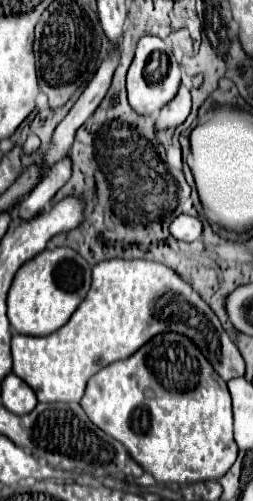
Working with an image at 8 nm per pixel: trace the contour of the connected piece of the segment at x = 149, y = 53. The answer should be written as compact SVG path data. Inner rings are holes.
M144 36L136 46L136 56L130 64L126 88L128 88L128 102L138 114L156 114L162 106L166 106L180 86L180 68L172 54L172 48L160 40L158 36Z

